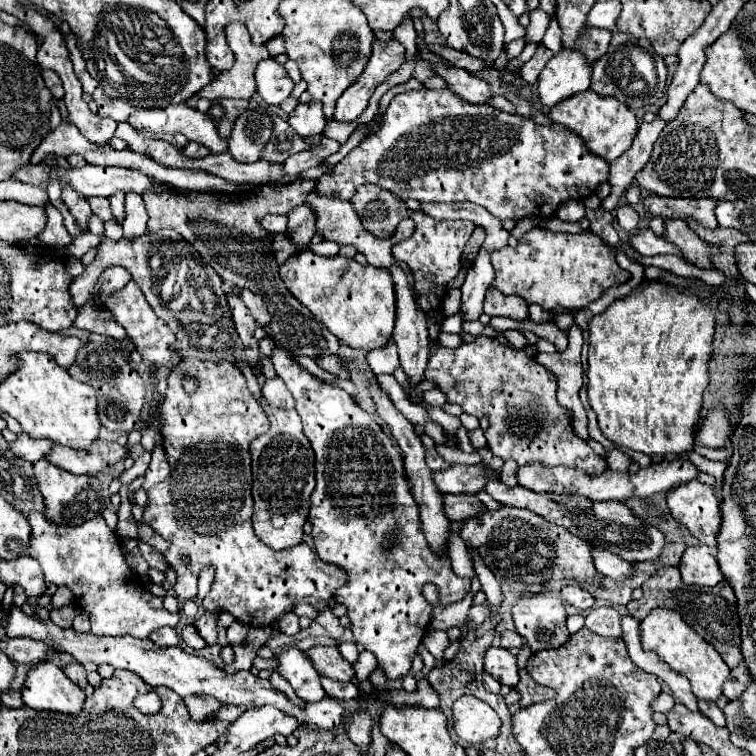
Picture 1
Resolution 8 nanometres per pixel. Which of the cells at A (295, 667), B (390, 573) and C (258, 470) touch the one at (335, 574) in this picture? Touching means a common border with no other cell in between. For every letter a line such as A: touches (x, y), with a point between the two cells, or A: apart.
A: apart
B: touches (335, 566)
C: touches (252, 494)

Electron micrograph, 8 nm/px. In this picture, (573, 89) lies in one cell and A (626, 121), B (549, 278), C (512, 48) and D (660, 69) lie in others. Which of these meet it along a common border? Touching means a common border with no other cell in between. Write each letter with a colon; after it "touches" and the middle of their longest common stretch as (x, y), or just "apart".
A: touches (567, 98)
B: apart
C: apart
D: touches (589, 76)

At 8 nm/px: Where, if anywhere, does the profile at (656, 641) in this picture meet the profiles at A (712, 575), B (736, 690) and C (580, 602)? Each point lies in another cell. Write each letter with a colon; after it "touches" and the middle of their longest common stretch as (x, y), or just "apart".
A: apart
B: touches (723, 685)
C: apart

